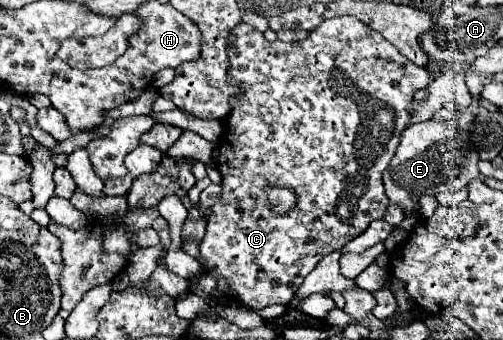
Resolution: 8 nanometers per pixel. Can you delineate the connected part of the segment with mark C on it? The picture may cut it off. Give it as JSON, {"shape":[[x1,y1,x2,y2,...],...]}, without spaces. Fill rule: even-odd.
{"shape":[[340,16,324,20,316,30,310,32,310,36,302,42,268,42,258,30,254,30,250,24,238,24,232,34,228,36,228,56,230,56,230,80,244,84,244,94,232,100,232,112,228,116,226,132,220,140,220,156,218,156,218,170,222,172,222,198,218,204,212,206,212,214,206,218,206,234,200,244,200,262,202,272,210,274,218,282,220,292,228,292,234,288,234,298,242,302,244,306,252,310,266,308,270,304,288,304,292,296,296,294,296,288,302,284,302,280,316,268,316,264,328,256,334,250,340,250,346,242,360,236,372,220,382,220,388,210,388,196,382,186,382,172,390,164,402,130,410,124,410,112,412,112,412,96,420,88,428,88,430,74,426,68,416,66,406,56,398,52,394,44,390,44,378,30,372,30,368,24,360,22,352,16],[268,186,288,186,290,190,296,190,296,206,288,210,288,214,272,214,272,206,268,206,268,196,264,190]]}

